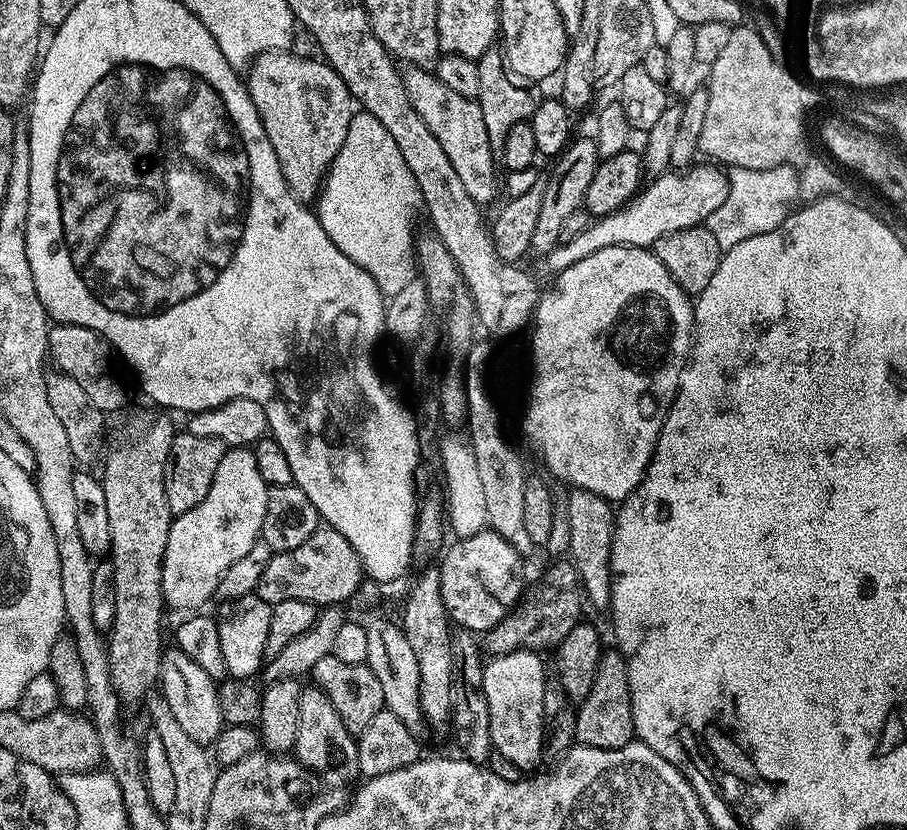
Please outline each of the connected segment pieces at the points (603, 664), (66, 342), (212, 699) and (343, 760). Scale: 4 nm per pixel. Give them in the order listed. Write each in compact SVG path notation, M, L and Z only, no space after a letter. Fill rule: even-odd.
M601 651L598 670L594 674L594 686L590 686L590 694L586 694L586 698L575 709L575 743L585 748L618 750L634 740L628 662L619 651L611 651Z
M53 323L48 330L48 356L57 364L63 375L74 378L90 402L98 406L106 414L120 412L128 404L128 392L124 384L112 373L112 356L114 349L99 332L90 330L86 326L74 326L73 324Z
M172 646L160 657L159 691L170 706L170 714L181 724L182 730L194 738L194 742L205 746L211 745L218 738L220 729L225 727L222 710L218 710L217 681L206 672L198 661L188 657L177 646Z
M305 687L298 702L298 738L294 749L294 756L299 763L308 769L309 773L325 776L330 783L336 784L339 780L352 780L360 776L358 766L357 737L346 730L338 710L326 698L321 688Z

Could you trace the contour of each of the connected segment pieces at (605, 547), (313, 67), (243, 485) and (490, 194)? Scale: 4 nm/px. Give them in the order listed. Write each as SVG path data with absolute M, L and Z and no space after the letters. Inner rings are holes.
M577 488L569 491L568 509L570 510L570 560L575 564L583 595L587 603L596 608L607 609L612 602L612 529L614 527L614 508L598 494L590 494Z
M277 50L257 56L247 69L246 87L266 130L266 138L270 138L274 154L278 154L286 186L296 200L312 202L319 197L328 167L338 150L342 150L342 142L346 142L354 101L346 82L342 82L327 62L294 53Z
M251 447L246 448L228 448L224 453L222 462L218 462L218 470L214 473L214 482L210 482L210 490L206 494L206 498L202 498L202 502L198 502L198 506L194 506L194 510L186 510L180 516L173 519L170 526L170 534L166 544L166 554L164 555L164 566L162 568L162 588L164 590L164 598L169 609L172 608L194 608L190 610L200 610L208 599L213 599L218 590L218 582L222 578L222 574L226 574L226 570L230 570L230 566L234 566L234 562L238 562L238 558L242 558L250 550L250 546L254 546L257 540L261 539L263 530L263 519L266 518L267 512L267 494L269 484L264 481L260 473L260 467L256 461L255 451Z
M415 66L409 67L407 71L402 77L410 94L410 102L414 102L414 110L418 110L418 114L422 114L422 122L430 126L430 134L434 134L434 138L442 142L442 150L446 150L446 158L450 158L450 163L470 198L474 198L476 204L487 206L495 196L496 188L498 192L498 176L496 180L496 170L492 166L494 157L477 101L450 90L445 82L439 80L435 71Z

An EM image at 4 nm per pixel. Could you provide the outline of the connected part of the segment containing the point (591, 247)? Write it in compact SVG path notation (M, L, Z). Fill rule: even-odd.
M708 162L702 163L704 164L697 163L687 170L669 170L663 176L655 177L648 189L645 187L636 199L619 212L599 217L570 242L557 244L555 250L546 257L549 270L552 274L558 274L574 266L574 262L590 258L590 254L598 250L619 244L629 248L651 249L658 238L674 234L674 230L686 230L703 225L710 218L710 214L718 210L722 192L721 189L708 185L708 179L719 178L721 169Z

